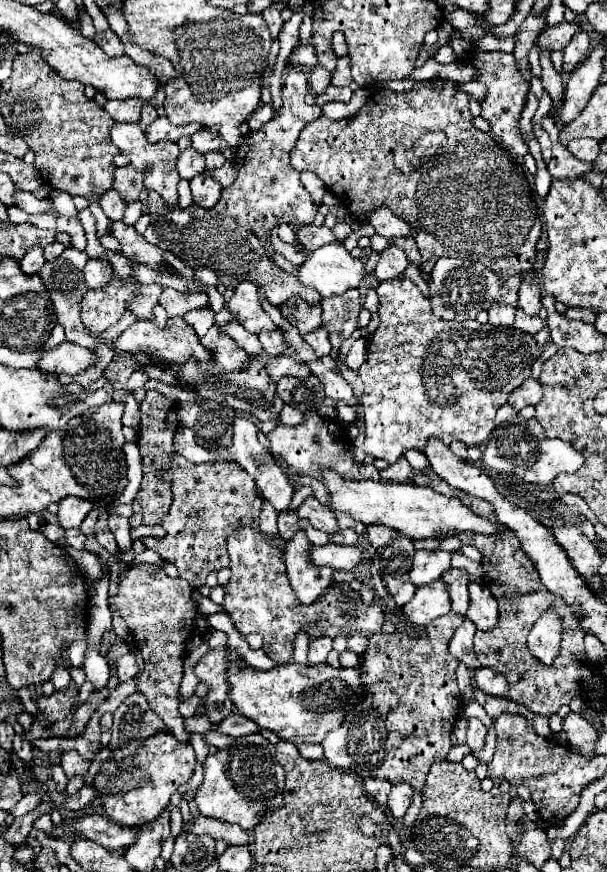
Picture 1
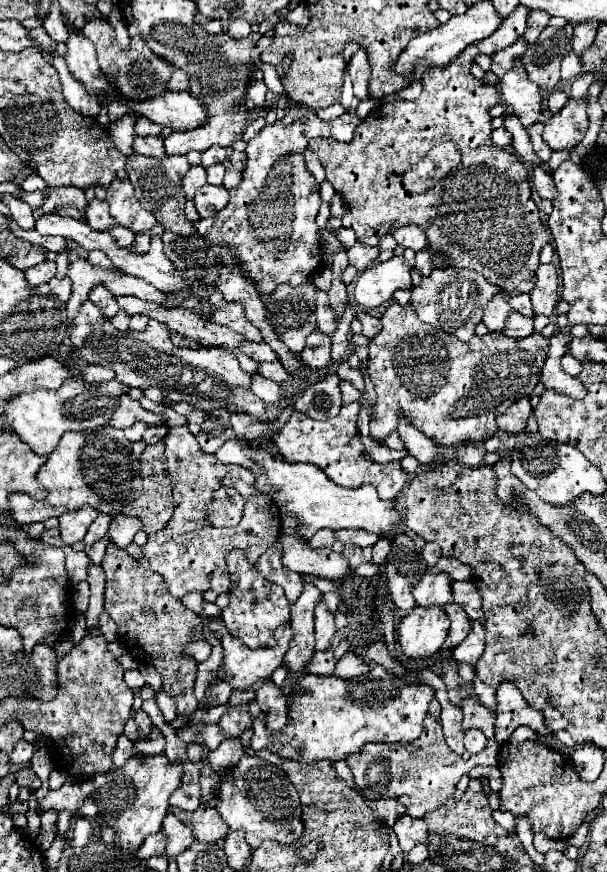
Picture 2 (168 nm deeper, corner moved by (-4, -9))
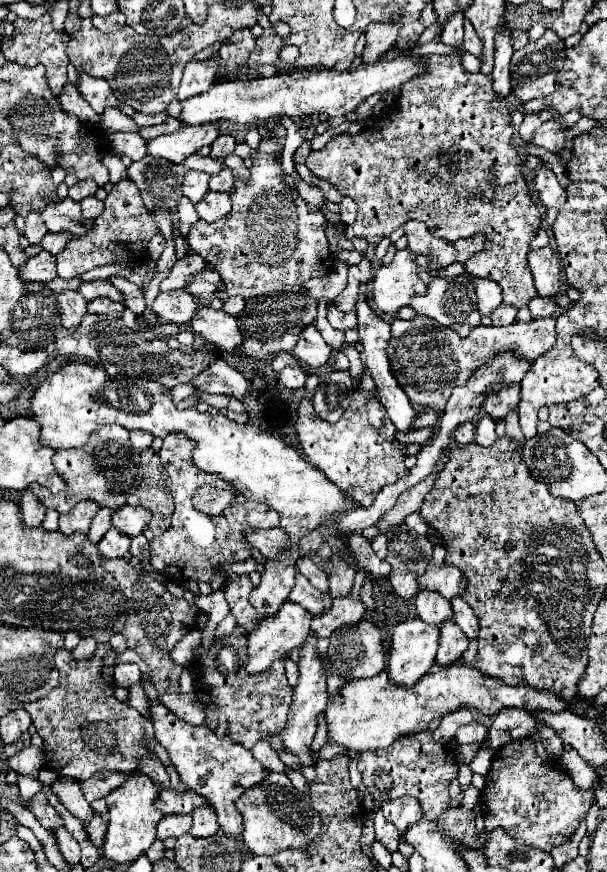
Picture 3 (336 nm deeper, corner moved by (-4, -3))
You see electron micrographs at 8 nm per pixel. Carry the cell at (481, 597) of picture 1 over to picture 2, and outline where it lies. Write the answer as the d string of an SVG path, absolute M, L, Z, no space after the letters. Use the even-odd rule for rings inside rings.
M454 582L452 592L454 592L454 602L466 610L470 620L478 620L480 624L486 624L482 598L480 598L478 588L472 582Z

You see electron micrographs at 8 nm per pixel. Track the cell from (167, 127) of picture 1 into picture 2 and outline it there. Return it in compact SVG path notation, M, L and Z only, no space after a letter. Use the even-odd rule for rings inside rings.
M136 136L134 140L134 152L144 154L144 156L154 156L154 158L164 158L164 136Z

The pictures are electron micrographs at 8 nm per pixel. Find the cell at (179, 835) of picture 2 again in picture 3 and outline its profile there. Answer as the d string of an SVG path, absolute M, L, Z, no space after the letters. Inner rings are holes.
M212 806L196 808L192 812L192 818L194 818L194 824L190 828L190 834L196 836L196 838L210 838L210 836L214 836L220 830Z

